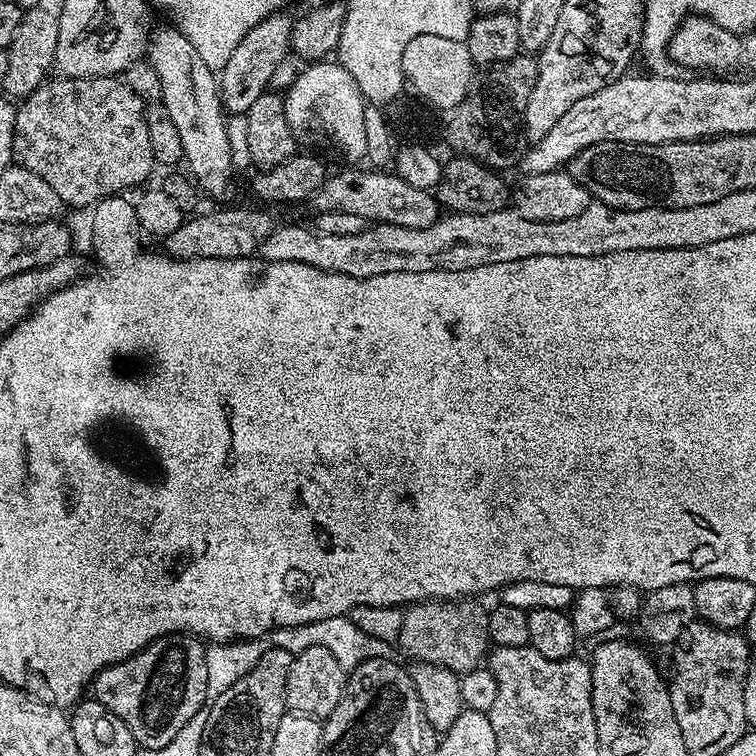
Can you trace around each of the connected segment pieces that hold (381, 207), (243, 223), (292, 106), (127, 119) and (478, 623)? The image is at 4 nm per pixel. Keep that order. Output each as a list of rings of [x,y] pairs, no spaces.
[[[356,166],[345,168],[348,168],[345,172],[333,171],[312,195],[310,207],[313,213],[345,211],[346,214],[360,215],[368,222],[397,224],[407,228],[425,228],[438,219],[438,203],[431,191],[418,190],[418,186],[402,182],[402,178],[388,170],[359,172]]]
[[[224,208],[221,212],[208,212],[205,216],[193,215],[185,219],[174,234],[163,237],[163,251],[167,255],[175,256],[177,260],[198,260],[200,258],[242,258],[243,256],[256,256],[260,246],[270,236],[276,227],[270,213],[254,208]]]
[[[312,62],[305,72],[296,76],[284,96],[286,120],[297,141],[317,144],[320,148],[333,148],[344,162],[360,162],[365,159],[366,137],[363,110],[364,95],[358,90],[358,82],[350,78],[348,71],[338,62]]]
[[[115,76],[55,79],[23,97],[16,109],[15,163],[38,174],[69,209],[91,209],[98,201],[142,183],[156,164],[144,117],[146,101]]]
[[[476,598],[462,600],[421,600],[419,604],[413,604],[404,608],[402,618],[402,634],[398,641],[398,648],[408,656],[413,656],[413,661],[422,664],[442,666],[446,670],[463,674],[481,667],[485,663],[490,652],[488,638],[488,614],[489,609],[480,605],[481,601]]]

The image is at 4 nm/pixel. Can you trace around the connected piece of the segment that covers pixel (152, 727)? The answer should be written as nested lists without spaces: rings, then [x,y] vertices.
[[[160,636],[130,658],[100,671],[90,685],[91,695],[126,722],[139,747],[162,748],[176,738],[184,726],[195,721],[205,707],[205,649],[205,641],[195,636]]]

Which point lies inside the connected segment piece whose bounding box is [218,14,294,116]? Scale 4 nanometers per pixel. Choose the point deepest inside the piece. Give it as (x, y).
(252, 65)

